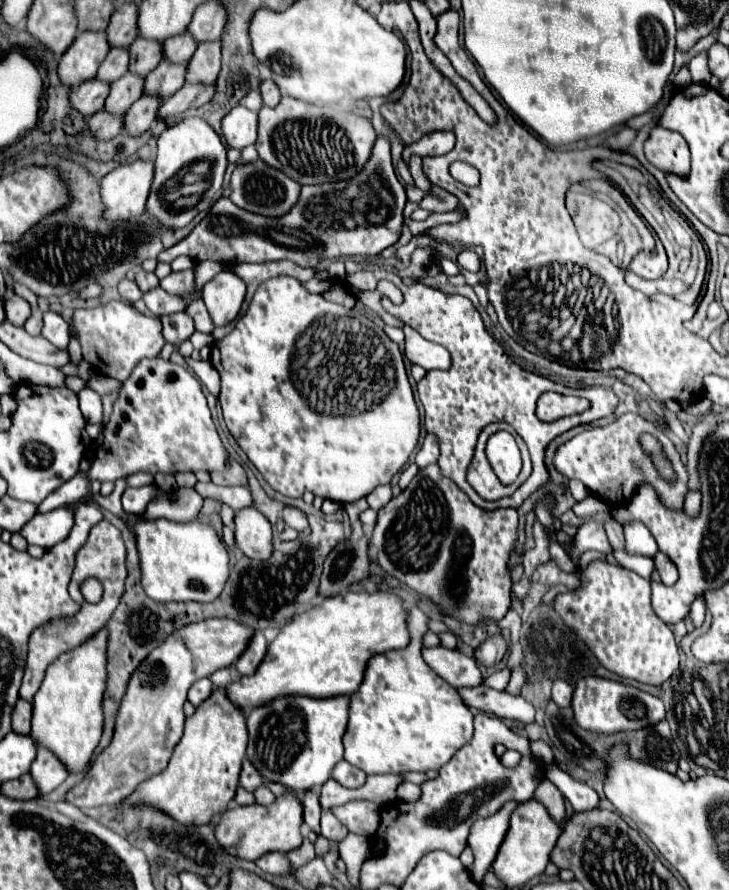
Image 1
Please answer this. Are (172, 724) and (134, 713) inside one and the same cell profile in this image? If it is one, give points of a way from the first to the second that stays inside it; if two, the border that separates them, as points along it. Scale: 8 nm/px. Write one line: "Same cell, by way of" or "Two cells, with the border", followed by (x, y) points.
Same cell, by way of (173, 714)

